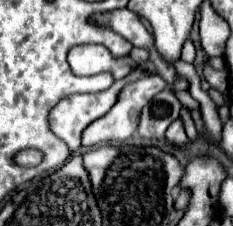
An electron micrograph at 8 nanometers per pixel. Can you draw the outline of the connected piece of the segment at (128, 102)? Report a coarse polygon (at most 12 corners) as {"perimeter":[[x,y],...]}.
{"perimeter":[[160,76],[128,84],[108,114],[82,132],[82,146],[130,138],[142,108],[164,90]]}

